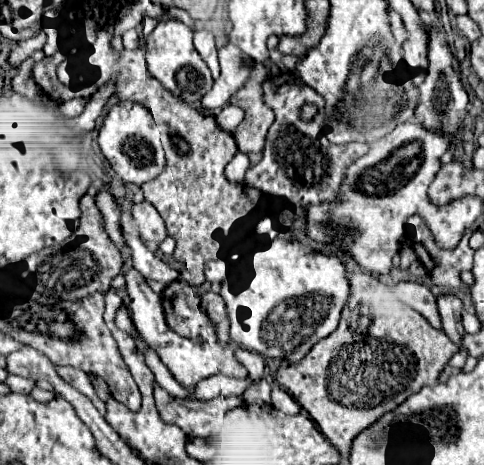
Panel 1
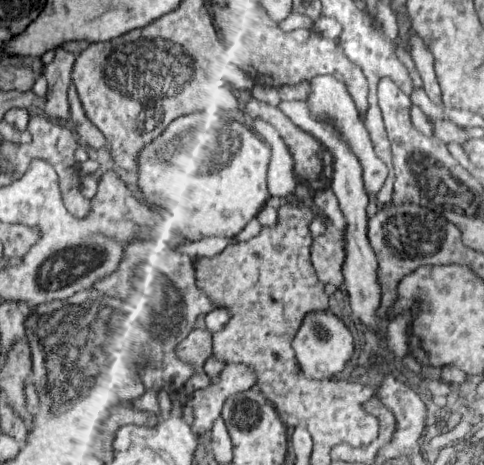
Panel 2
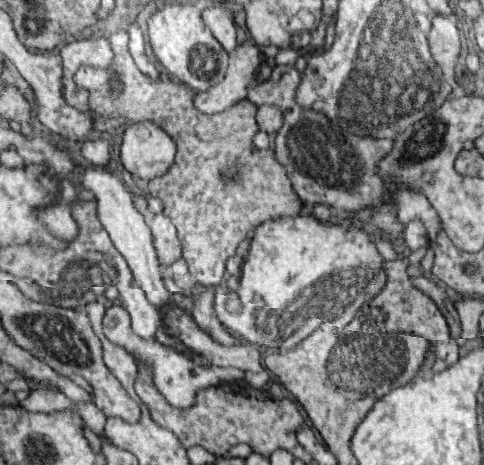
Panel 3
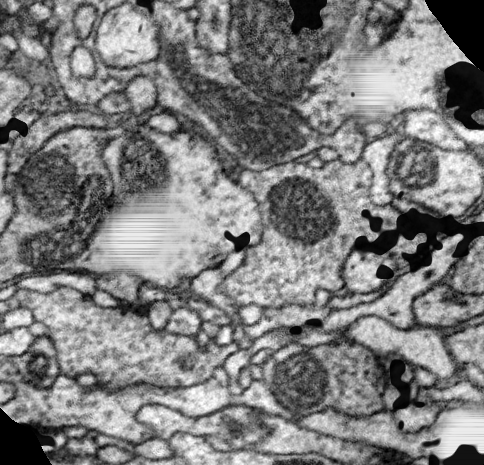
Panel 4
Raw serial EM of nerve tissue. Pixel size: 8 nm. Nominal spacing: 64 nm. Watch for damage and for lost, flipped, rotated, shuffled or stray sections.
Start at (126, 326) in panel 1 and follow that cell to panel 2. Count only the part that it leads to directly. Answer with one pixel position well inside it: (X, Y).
(329, 95)

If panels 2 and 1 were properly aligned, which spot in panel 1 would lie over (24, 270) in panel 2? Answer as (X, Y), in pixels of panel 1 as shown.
(443, 147)

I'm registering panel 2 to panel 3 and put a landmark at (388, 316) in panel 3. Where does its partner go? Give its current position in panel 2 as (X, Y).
(134, 113)

